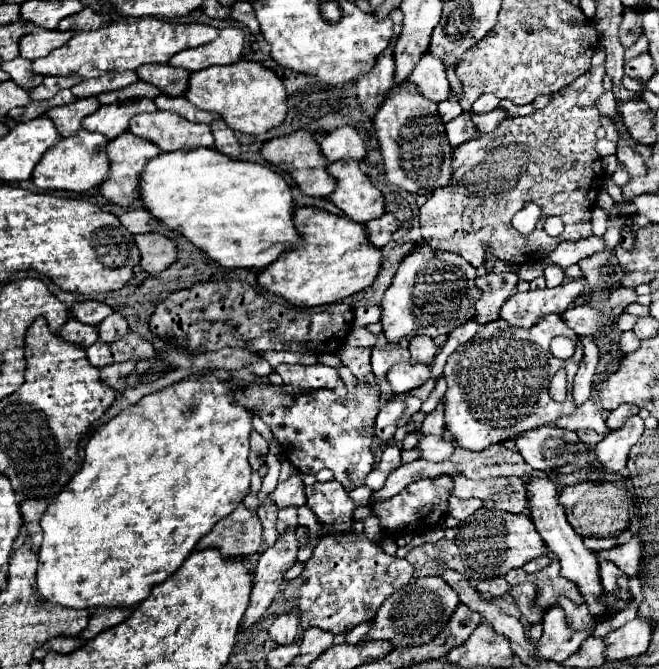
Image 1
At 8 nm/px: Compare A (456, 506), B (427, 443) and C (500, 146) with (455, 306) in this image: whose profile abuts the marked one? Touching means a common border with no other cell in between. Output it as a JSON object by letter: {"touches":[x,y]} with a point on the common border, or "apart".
{"A":"apart","B":"apart","C":{"touches":[451,252]}}

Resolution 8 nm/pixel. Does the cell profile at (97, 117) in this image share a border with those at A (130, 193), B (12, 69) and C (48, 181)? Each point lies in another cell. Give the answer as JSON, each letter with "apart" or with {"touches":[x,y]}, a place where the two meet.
{"A":{"touches":[119,135]},"B":"apart","C":{"touches":[97,132]}}

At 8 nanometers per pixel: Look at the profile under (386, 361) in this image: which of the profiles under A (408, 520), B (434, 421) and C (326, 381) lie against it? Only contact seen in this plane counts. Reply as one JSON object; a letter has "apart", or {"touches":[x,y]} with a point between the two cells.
{"A":"apart","B":"apart","C":"apart"}

